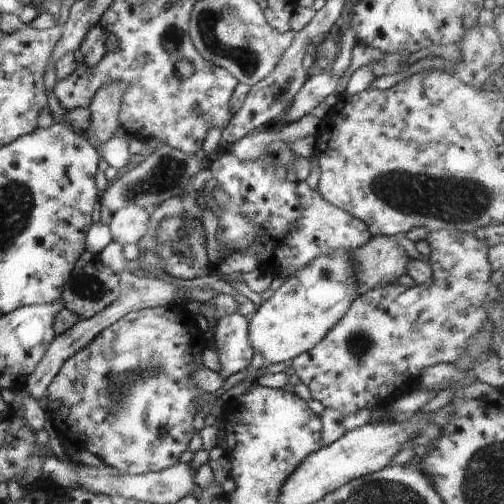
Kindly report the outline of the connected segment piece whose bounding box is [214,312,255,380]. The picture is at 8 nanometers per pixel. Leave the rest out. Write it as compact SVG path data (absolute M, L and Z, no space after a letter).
M238 312L224 316L217 320L216 329L216 348L214 351L218 354L218 358L220 359L220 366L222 369L219 374L220 377L224 380L228 379L232 376L232 372L238 373L242 371L242 368L232 368L232 362L234 362L234 358L236 356L254 356L253 349L251 348L250 342L248 341L248 320L246 317L241 316Z

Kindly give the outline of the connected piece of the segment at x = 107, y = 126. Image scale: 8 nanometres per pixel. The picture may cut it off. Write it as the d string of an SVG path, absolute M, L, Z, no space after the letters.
M115 81L103 85L91 101L90 127L86 133L94 146L112 139L119 126L122 96L127 85L123 81Z

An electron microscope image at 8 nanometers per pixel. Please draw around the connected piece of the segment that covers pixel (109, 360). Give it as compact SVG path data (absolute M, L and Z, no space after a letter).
M170 302L167 306L151 307L132 311L120 318L115 324L108 326L101 331L96 338L92 340L83 350L68 358L60 368L58 375L47 389L48 402L48 420L47 423L54 428L57 436L63 443L82 448L96 455L104 464L113 467L121 474L131 473L139 474L153 471L162 471L163 469L177 466L180 464L180 456L189 448L190 441L198 431L194 430L194 417L197 414L198 402L201 400L204 392L196 387L193 382L195 371L203 366L202 356L207 348L205 332L202 331L197 323L197 317L190 314L184 307L184 302Z

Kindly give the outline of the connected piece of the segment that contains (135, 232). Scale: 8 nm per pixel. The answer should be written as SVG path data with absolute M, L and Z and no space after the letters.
M136 203L123 207L113 215L109 225L113 241L122 246L138 244L149 232L150 218L151 210Z

